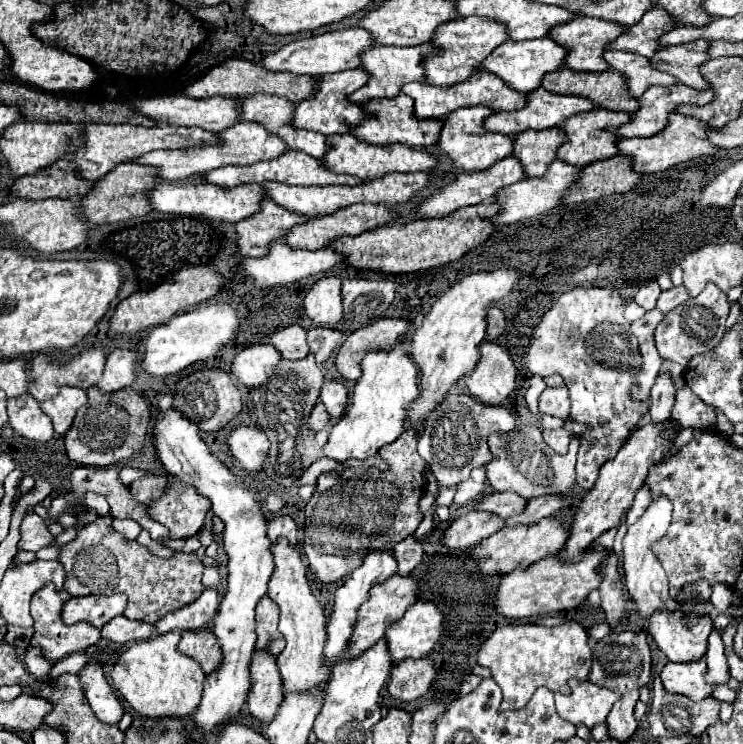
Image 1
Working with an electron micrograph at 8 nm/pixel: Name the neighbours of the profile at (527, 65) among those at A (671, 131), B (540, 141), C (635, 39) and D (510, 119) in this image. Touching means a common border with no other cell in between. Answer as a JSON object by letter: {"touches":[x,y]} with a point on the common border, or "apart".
{"A":"apart","B":"apart","C":"apart","D":{"touches":[534,89]}}

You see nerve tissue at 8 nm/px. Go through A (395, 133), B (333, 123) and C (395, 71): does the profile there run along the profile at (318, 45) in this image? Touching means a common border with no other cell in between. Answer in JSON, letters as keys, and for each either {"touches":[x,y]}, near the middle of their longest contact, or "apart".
{"A":"apart","B":{"touches":[338,71]},"C":{"touches":[363,52]}}

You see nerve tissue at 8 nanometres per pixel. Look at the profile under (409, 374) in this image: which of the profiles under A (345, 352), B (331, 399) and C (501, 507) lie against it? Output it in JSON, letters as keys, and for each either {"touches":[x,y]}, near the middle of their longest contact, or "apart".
{"A":{"touches":[372,349]},"B":{"touches":[346,408]},"C":"apart"}

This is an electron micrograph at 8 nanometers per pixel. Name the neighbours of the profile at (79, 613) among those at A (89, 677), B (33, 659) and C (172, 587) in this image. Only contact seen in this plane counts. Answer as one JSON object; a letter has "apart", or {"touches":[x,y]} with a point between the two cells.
{"A":"apart","B":"apart","C":{"touches":[107,595]}}

